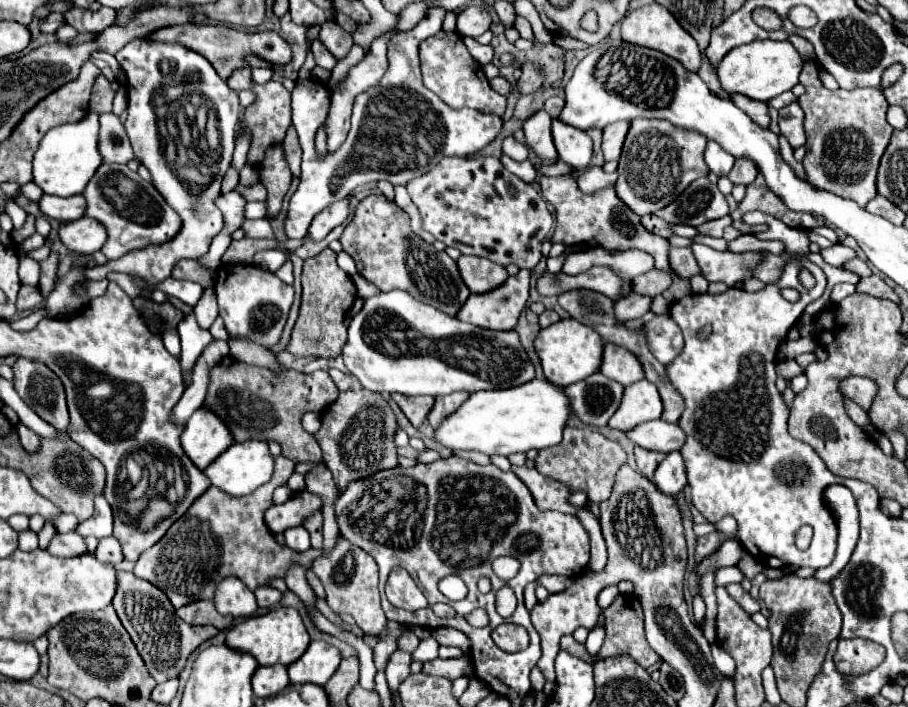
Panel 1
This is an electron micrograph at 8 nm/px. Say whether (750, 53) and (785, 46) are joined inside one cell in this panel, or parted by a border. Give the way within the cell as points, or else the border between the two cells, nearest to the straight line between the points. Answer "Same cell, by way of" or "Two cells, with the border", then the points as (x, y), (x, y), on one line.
Same cell, by way of (767, 52)

